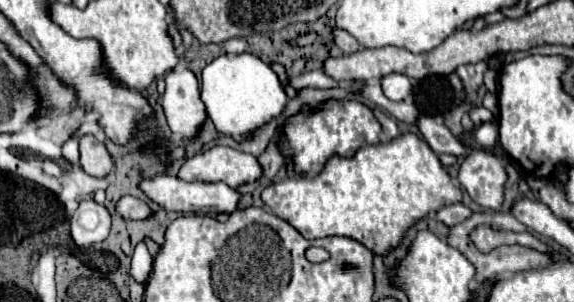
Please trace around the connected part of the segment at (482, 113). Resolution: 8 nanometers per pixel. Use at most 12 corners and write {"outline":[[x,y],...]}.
{"outline":[[483,106],[473,108],[469,114],[475,126],[494,119]]}

